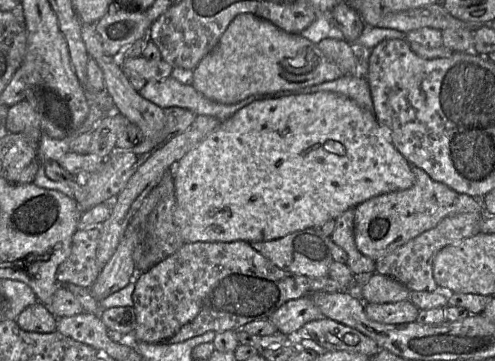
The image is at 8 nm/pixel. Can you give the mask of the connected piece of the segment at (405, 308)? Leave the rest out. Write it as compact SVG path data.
M408 299L395 303L369 303L365 312L369 319L384 324L415 322L420 309Z

